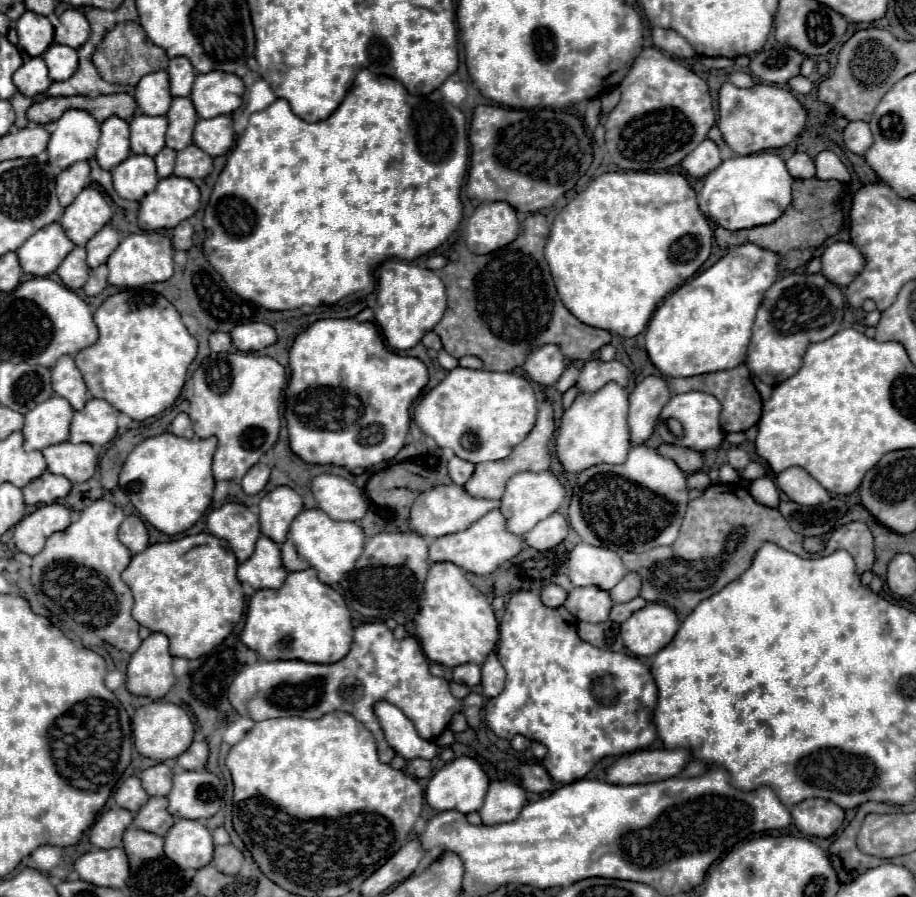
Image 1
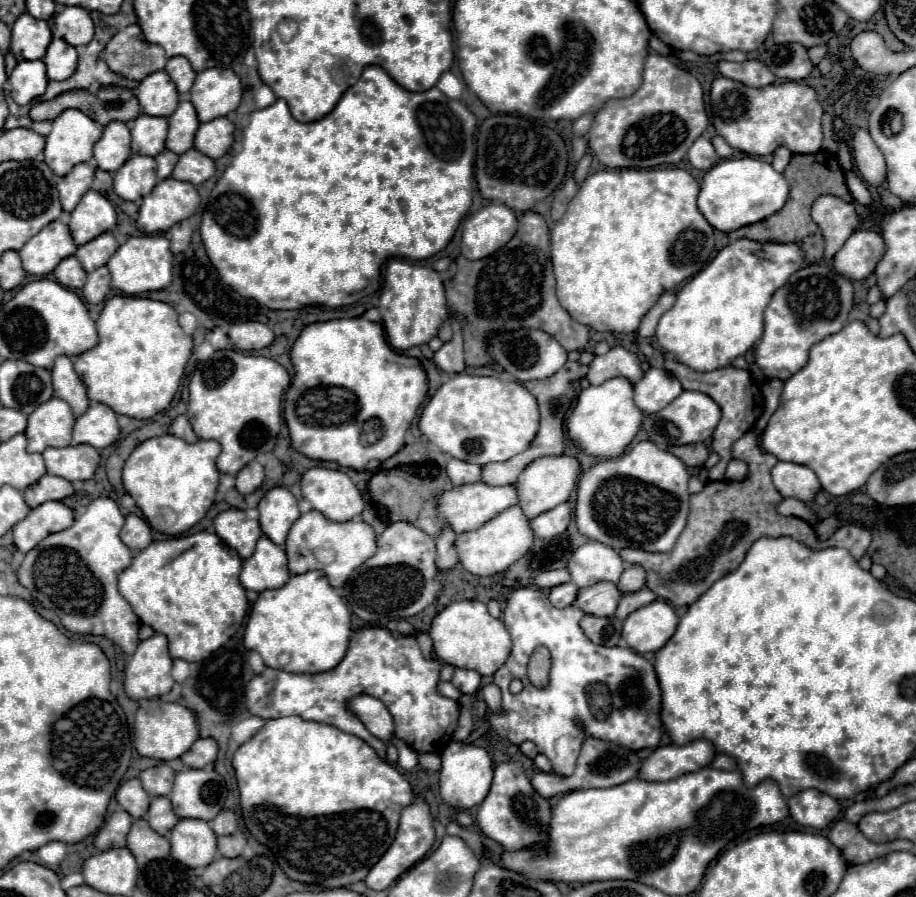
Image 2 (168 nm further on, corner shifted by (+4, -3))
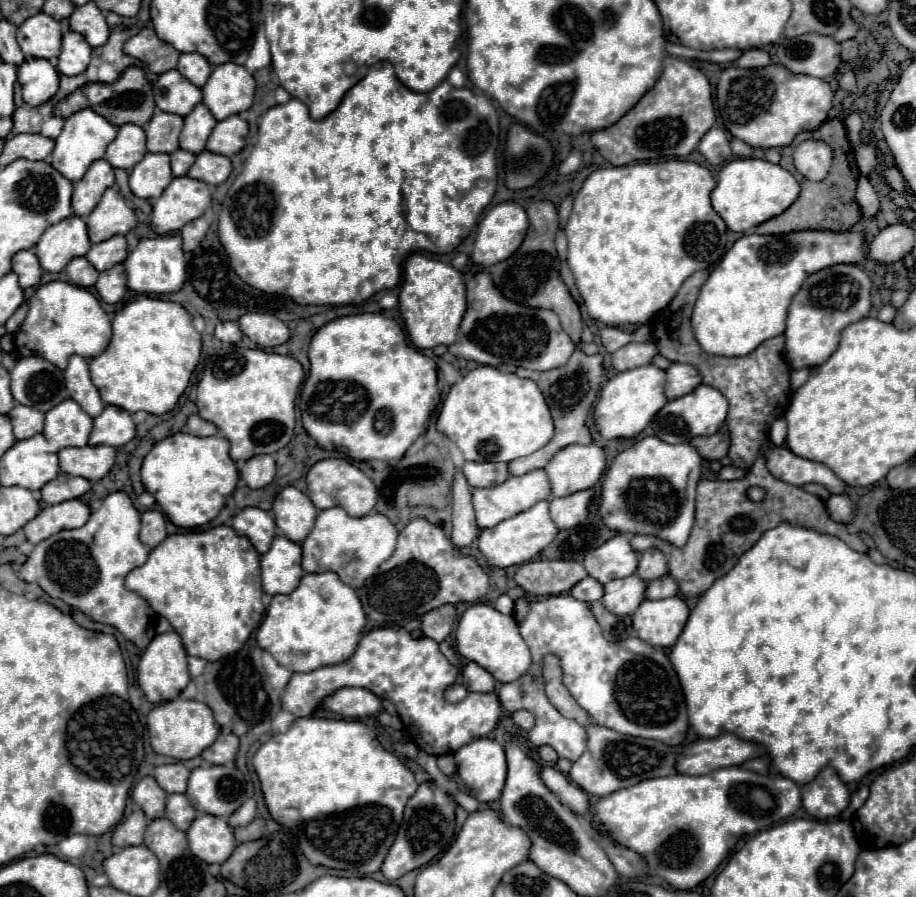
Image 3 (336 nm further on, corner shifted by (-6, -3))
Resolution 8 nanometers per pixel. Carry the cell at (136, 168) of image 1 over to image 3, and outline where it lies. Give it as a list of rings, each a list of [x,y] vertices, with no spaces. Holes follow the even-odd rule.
[[[146,153],[130,171],[130,189],[142,199],[158,199],[170,181],[170,155],[166,153]]]

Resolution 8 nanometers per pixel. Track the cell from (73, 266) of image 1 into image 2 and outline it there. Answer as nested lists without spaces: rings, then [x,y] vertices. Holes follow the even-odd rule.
[[[74,255],[60,261],[60,265],[54,269],[54,275],[56,275],[56,281],[68,289],[80,289],[88,277],[88,273],[82,269],[80,261]]]

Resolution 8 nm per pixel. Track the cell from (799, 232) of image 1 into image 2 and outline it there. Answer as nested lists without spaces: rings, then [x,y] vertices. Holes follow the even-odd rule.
[[[820,151],[816,155],[794,155],[790,165],[784,171],[784,177],[790,183],[790,197],[786,201],[784,209],[780,209],[778,213],[774,213],[772,217],[768,217],[764,221],[758,221],[756,225],[746,225],[742,229],[732,231],[732,233],[728,233],[728,237],[732,241],[746,237],[746,239],[760,241],[760,243],[796,243],[802,249],[804,259],[808,263],[818,263],[818,261],[822,261],[824,241],[822,241],[822,235],[820,235],[816,223],[812,223],[812,219],[810,219],[810,207],[820,195],[834,195],[834,197],[840,197],[842,201],[852,201],[852,195],[848,193],[846,183],[844,183],[844,173],[834,155]]]

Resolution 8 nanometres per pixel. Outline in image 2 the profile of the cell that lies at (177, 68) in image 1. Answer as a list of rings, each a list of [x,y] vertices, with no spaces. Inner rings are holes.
[[[172,57],[168,59],[168,65],[166,65],[166,73],[170,75],[170,79],[174,81],[178,93],[188,93],[192,83],[194,83],[194,77],[196,73],[192,71],[190,63],[186,57]]]

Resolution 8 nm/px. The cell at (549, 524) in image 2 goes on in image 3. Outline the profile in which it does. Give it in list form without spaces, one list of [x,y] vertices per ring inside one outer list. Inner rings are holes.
[[[582,489],[570,497],[550,499],[550,515],[560,529],[572,529],[588,517],[588,505],[592,499],[592,489]]]

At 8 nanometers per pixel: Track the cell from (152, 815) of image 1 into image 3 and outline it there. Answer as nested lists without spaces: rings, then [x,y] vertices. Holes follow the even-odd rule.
[[[174,793],[168,795],[166,801],[166,817],[180,829],[186,831],[190,827],[190,823],[196,819],[196,809],[190,805],[190,801],[186,801],[186,795],[182,793]]]

